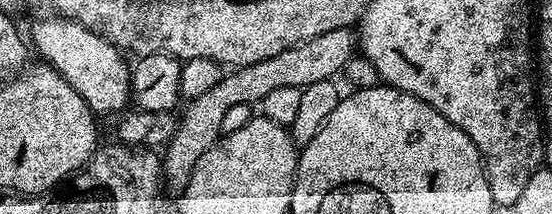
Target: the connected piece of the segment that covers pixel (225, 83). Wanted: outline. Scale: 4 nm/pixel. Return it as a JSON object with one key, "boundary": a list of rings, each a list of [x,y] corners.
{"boundary":[[[350,28],[331,29],[331,33],[319,33],[319,37],[311,41],[283,49],[283,53],[275,53],[275,57],[267,57],[267,61],[255,61],[255,65],[238,67],[222,74],[219,85],[214,85],[209,92],[184,104],[185,112],[180,112],[175,133],[163,148],[161,173],[164,186],[173,193],[185,190],[191,173],[195,173],[199,157],[203,157],[203,153],[207,153],[207,149],[211,149],[211,145],[215,145],[221,138],[223,116],[232,107],[260,104],[267,93],[284,89],[286,85],[302,88],[315,85],[315,81],[333,79],[352,61],[353,51],[355,55],[358,47],[358,36]]]}

